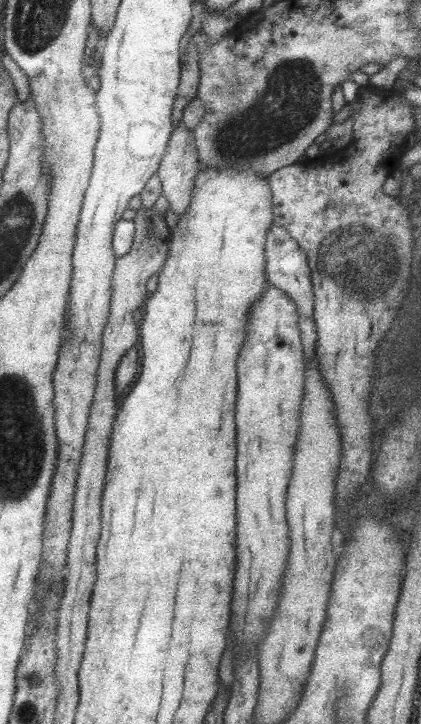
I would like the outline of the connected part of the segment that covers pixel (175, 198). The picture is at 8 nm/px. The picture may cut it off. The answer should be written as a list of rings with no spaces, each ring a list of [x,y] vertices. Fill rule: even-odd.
[[[180,120],[170,136],[167,152],[157,170],[163,190],[161,194],[167,198],[169,208],[179,218],[192,202],[192,184],[201,166],[193,132]]]

